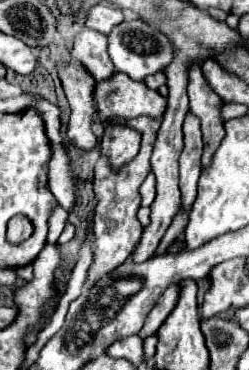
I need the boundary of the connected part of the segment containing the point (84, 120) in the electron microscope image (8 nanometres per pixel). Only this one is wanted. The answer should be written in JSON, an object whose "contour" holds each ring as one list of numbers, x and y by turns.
{"contour":[[78,63,58,65,58,71,60,71,64,93,72,107,66,135,72,145,76,145,80,149,92,149,92,147,96,147,96,137,90,129,92,117,96,113,96,103,92,99,96,81]]}

